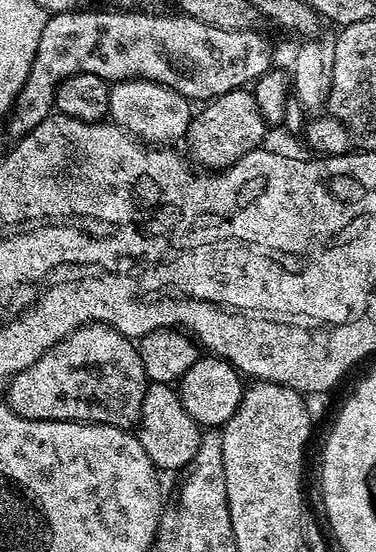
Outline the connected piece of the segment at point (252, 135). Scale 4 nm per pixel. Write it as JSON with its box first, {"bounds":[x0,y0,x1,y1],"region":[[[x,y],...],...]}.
{"bounds":[186,88,270,170],"region":[[[236,88],[209,100],[204,108],[195,113],[188,127],[186,144],[196,151],[195,163],[204,170],[223,170],[231,168],[238,158],[253,152],[265,143],[264,135],[270,132],[269,125],[262,118],[262,110],[258,106],[255,95],[244,88]]]}

